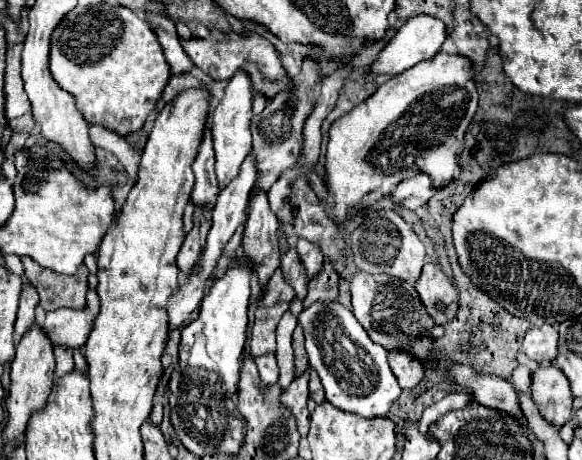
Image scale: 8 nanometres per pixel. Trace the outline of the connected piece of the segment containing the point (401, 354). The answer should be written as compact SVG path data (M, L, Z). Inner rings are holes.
M388 351L388 363L402 389L414 389L424 377L422 363L410 351Z

